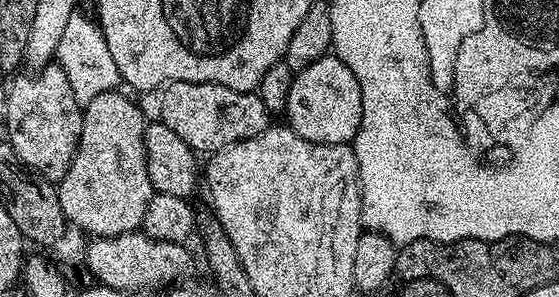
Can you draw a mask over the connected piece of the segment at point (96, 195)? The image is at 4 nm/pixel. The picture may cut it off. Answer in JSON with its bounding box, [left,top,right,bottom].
[56,90,156,239]

